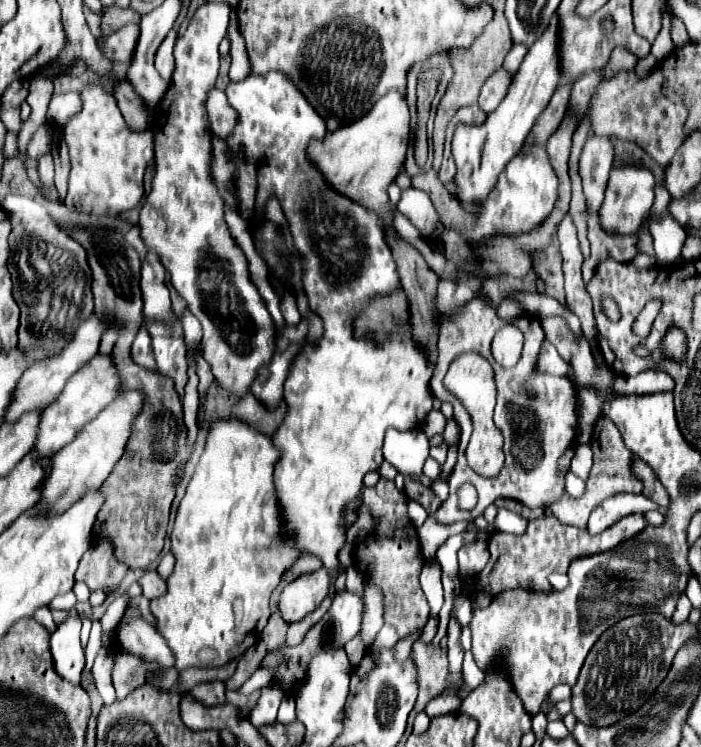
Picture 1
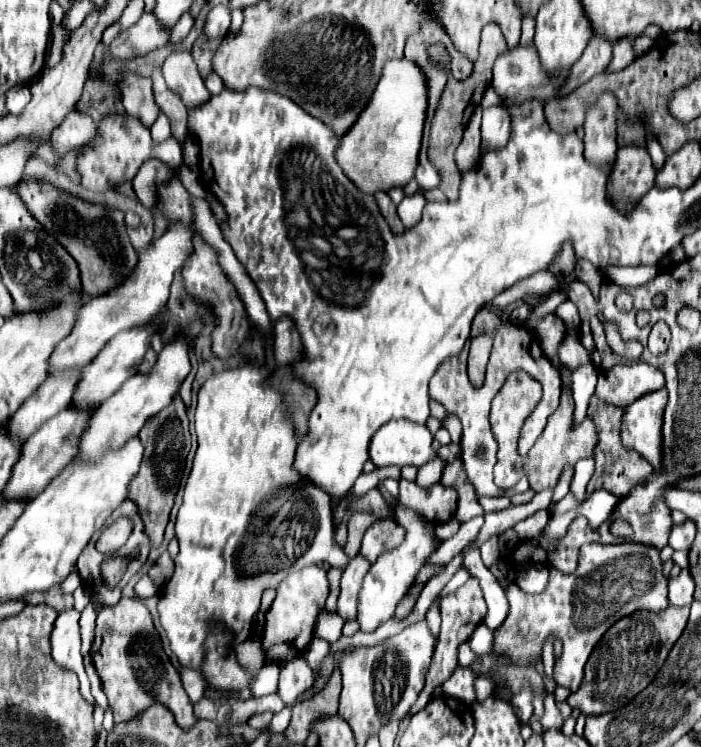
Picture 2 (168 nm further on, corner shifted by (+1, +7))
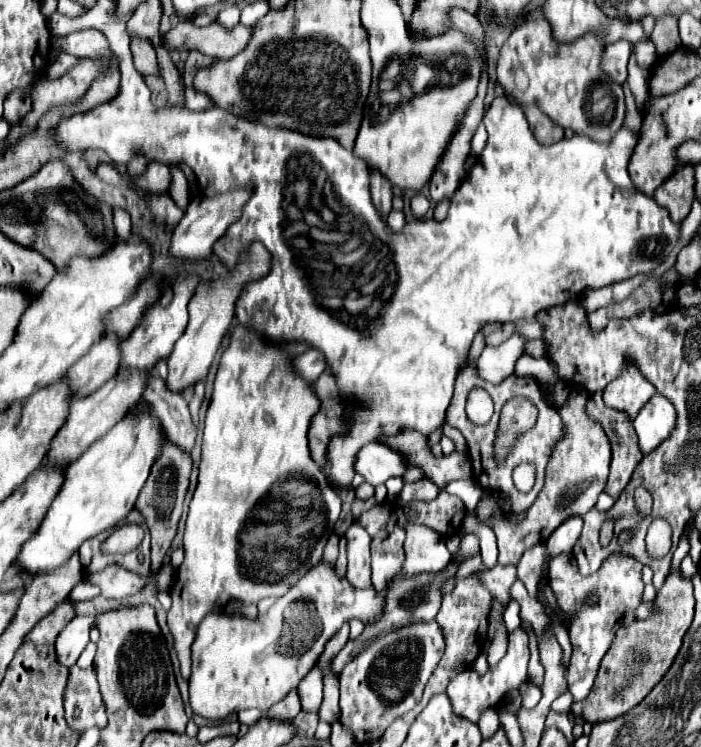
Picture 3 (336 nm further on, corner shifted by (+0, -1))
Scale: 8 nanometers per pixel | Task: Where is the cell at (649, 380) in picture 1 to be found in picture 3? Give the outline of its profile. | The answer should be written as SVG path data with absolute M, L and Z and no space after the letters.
M628 367L620 377L606 385L606 405L612 409L622 409L634 417L654 393L656 387L652 387L648 379L642 379L634 367Z

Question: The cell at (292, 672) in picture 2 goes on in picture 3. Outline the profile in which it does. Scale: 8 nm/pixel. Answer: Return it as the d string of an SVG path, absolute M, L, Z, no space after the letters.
M314 667L298 685L300 703L304 711L318 711L322 703L322 673L318 667Z

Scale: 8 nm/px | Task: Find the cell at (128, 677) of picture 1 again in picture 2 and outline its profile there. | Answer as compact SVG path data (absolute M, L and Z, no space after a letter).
M97 593L91 595L91 603L97 613L97 629L95 643L91 647L91 659L113 709L115 723L137 717L137 713L147 709L151 701L157 701L169 707L169 711L175 715L175 721L185 731L193 727L197 721L193 715L193 705L189 703L177 669L171 665L167 653L163 651L159 633L153 627L153 619L145 603L137 597L121 597L117 605L101 605L97 601Z

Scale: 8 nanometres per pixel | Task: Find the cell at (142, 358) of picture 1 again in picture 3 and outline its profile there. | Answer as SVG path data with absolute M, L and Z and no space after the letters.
M152 373L142 397L150 403L154 415L160 419L170 443L190 453L196 439L196 427L190 419L188 403L182 399L182 395L166 391L162 377Z

